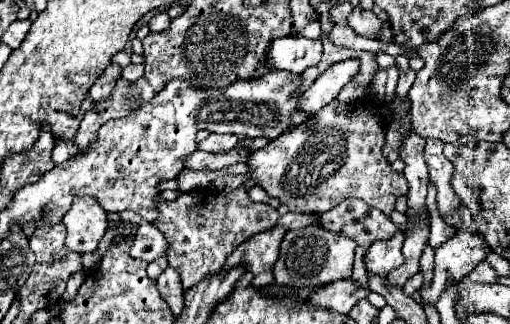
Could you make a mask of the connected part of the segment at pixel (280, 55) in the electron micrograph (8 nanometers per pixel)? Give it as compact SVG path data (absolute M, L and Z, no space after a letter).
M283 36L283 38L275 38L267 48L265 66L269 70L289 70L301 74L309 66L319 64L321 54L323 54L321 40Z

